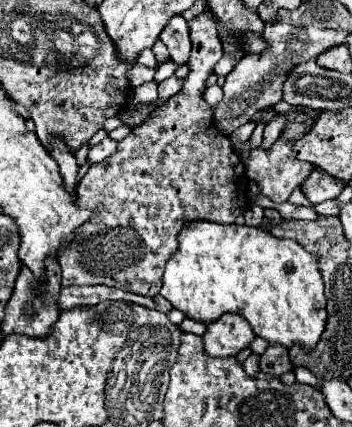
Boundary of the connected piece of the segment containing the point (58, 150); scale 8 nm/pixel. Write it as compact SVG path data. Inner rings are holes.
M55 137L51 143L53 143L51 157L53 157L53 159L59 163L59 167L61 167L61 175L63 175L65 187L69 189L69 193L75 193L75 181L77 181L77 173L79 173L75 155L65 149L65 145L63 145L61 139Z

